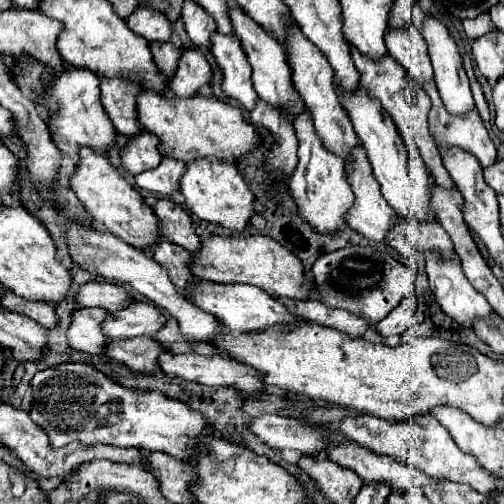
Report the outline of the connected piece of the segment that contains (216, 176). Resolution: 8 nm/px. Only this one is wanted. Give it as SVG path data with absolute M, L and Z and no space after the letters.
M200 158L200 162L192 162L180 180L180 192L186 200L186 206L206 222L214 222L222 228L242 232L250 218L256 214L254 210L254 194L246 186L244 178L236 170L234 164L220 162L218 158Z

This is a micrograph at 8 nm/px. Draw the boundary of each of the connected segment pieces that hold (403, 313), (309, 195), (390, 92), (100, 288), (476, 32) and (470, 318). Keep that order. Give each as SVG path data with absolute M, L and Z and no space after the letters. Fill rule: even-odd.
M410 294L408 298L404 298L400 302L400 306L396 310L392 310L392 314L388 314L388 318L384 318L376 324L376 330L378 330L380 336L404 334L404 330L408 330L412 316L416 312L416 296ZM400 306L404 306L404 308L400 308Z
M302 112L296 118L294 130L298 136L298 166L290 178L290 190L300 206L300 216L322 234L328 234L346 224L344 210L352 206L352 190L348 190L348 182L344 182L344 162L322 144L314 130L310 112Z
M354 46L350 48L350 52L352 52L352 58L354 58L354 66L360 72L360 86L364 86L364 90L372 98L380 100L380 104L384 106L384 110L392 116L394 124L398 126L398 130L400 130L406 146L418 146L418 152L420 152L422 160L426 162L426 166L428 166L428 170L430 170L430 174L432 174L432 178L434 178L436 184L440 184L444 188L454 186L448 170L442 164L438 146L436 146L436 142L434 142L434 138L432 138L432 134L430 134L428 128L428 114L431 108L431 101L427 94L424 92L425 98L416 98L415 90L410 86L410 80L406 78L404 70L400 70L400 66L396 64L396 60L392 60L390 54L386 54L380 60L370 60L364 54L360 54L360 50L356 50Z
M88 282L80 288L78 304L80 306L100 306L108 312L116 312L132 304L132 296L124 286L112 282Z
M488 12L486 14L480 14L480 16L472 18L472 20L464 20L464 30L466 30L466 36L470 40L476 40L476 38L488 34L492 28L494 26L492 26L492 20L490 20L490 14Z
M426 250L424 252L426 256L426 274L428 274L428 280L430 280L430 290L434 292L440 308L452 316L456 322L460 324L466 324L472 328L474 324L474 318L488 318L492 316L492 306L488 304L488 300L478 292L474 290L474 286L468 282L468 278L464 276L462 272L462 266L460 266L460 258L456 254L452 254L450 258L444 258L442 254L438 252L432 252L432 250Z

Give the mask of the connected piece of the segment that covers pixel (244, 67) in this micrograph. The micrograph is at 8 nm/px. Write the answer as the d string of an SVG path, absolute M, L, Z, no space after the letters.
M212 32L210 52L224 72L222 88L228 96L240 102L246 110L252 110L258 94L252 88L252 68L246 54L240 48L238 38Z

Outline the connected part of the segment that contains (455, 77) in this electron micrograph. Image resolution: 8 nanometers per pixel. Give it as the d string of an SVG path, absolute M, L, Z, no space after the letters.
M426 12L424 22L422 22L422 36L428 44L428 52L430 52L432 68L434 68L434 82L436 82L438 94L440 94L446 110L452 112L452 114L468 112L474 106L474 98L472 98L472 92L470 92L470 86L468 86L468 76L464 72L464 66L462 66L462 56L458 52L458 46L456 46L454 38L450 36L448 28L440 20L436 20L432 14Z

